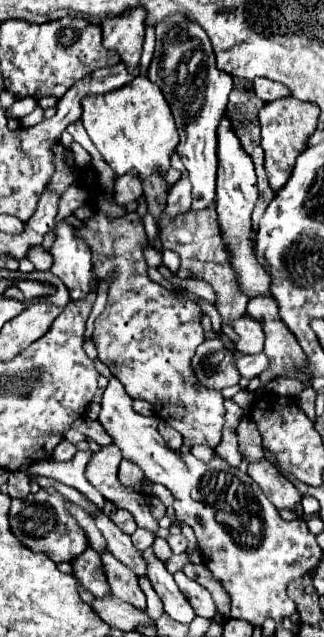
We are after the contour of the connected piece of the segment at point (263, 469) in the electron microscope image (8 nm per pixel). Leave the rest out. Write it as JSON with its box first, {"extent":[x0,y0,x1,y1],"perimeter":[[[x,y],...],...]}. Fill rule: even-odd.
{"extent":[248,461,302,511],"perimeter":[[[270,461],[250,463],[248,475],[260,485],[264,495],[274,503],[278,511],[282,509],[294,511],[296,505],[302,501],[302,493]]]}

